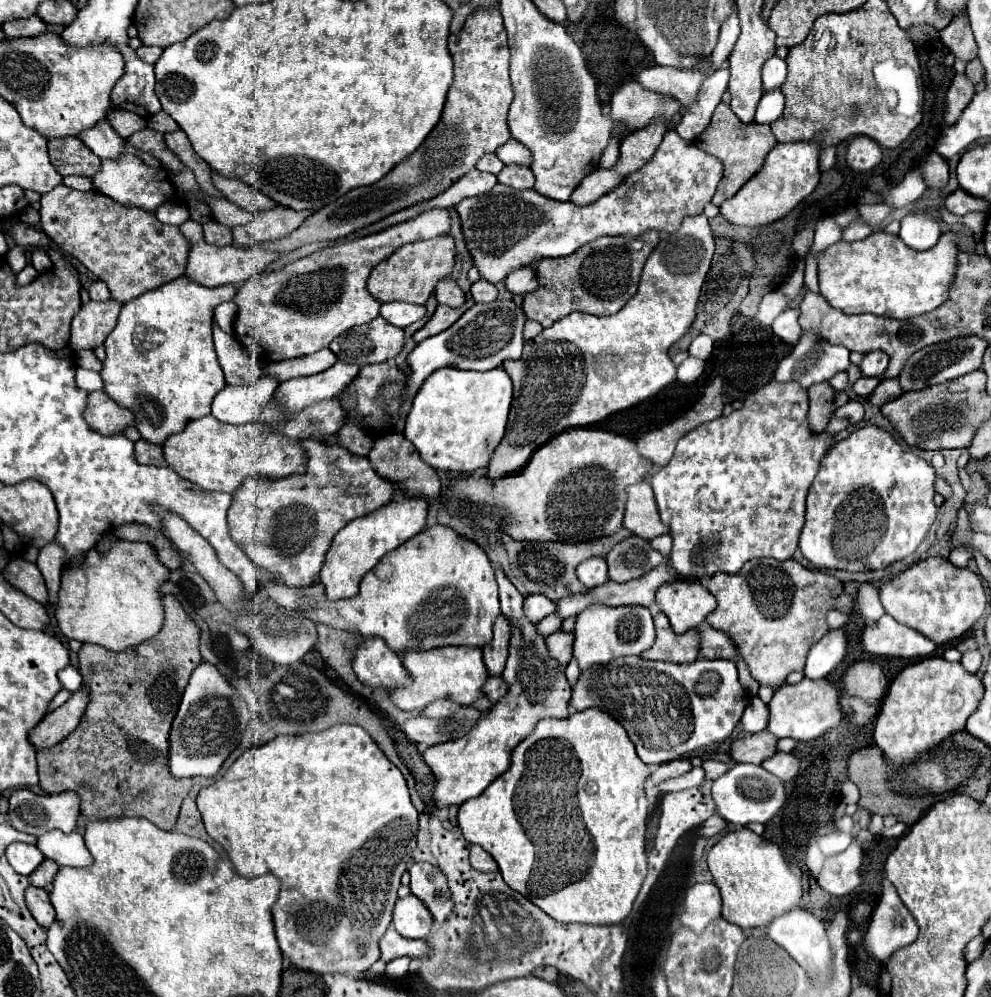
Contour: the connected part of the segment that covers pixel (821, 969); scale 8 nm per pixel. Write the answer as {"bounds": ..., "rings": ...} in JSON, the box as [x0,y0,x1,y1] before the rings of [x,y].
{"bounds":[764,907,832,981],"rings":[[[796,907],[780,917],[774,917],[772,923],[768,927],[764,927],[764,933],[778,943],[782,949],[786,949],[790,953],[790,957],[808,971],[808,975],[816,981],[824,981],[830,973],[830,961],[832,961],[832,953],[830,953],[830,945],[826,939],[826,929],[824,923],[820,919],[816,919],[810,911],[806,911],[804,907]]]}

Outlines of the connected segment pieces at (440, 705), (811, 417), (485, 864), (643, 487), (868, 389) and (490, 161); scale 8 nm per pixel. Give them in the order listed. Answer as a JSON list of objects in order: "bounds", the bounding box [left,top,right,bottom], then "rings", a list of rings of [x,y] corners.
[{"bounds":[422,699,458,719],"rings":[[[438,699],[434,703],[430,703],[422,715],[424,717],[434,717],[434,719],[444,719],[444,717],[450,717],[452,713],[456,713],[458,705],[454,701],[448,701],[448,699]]]},{"bounds":[808,383,836,433],"rings":[[[816,383],[808,389],[810,395],[810,411],[808,411],[808,425],[814,433],[822,433],[834,413],[834,395],[836,391],[830,383]]]},{"bounds":[470,845,498,873],"rings":[[[472,845],[472,847],[470,847],[470,863],[472,863],[472,867],[474,867],[476,871],[484,871],[484,873],[488,873],[488,871],[498,871],[496,861],[494,861],[484,849],[480,849],[480,845]]]},{"bounds":[624,481,668,539],"rings":[[[640,481],[636,485],[628,485],[628,499],[626,499],[626,513],[624,513],[624,527],[642,537],[642,539],[654,539],[662,533],[668,533],[668,527],[662,523],[654,493],[650,483]]]},{"bounds":[852,377,880,397],"rings":[[[860,377],[860,379],[852,385],[852,389],[854,389],[856,395],[860,395],[860,397],[868,397],[868,395],[876,389],[878,383],[880,383],[880,379],[876,379],[876,377]]]},{"bounds":[476,153,504,175],"rings":[[[488,153],[488,155],[484,155],[478,163],[476,163],[476,167],[480,169],[480,171],[488,171],[488,173],[494,173],[494,175],[498,175],[500,171],[502,171],[502,167],[504,167],[504,163],[494,155],[494,153]]]}]

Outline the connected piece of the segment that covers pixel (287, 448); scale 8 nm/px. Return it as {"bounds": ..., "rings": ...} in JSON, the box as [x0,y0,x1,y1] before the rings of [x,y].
{"bounds":[164,415,306,493],"rings":[[[208,415],[186,425],[182,433],[174,433],[164,441],[164,459],[170,469],[180,477],[196,483],[208,491],[234,493],[246,477],[264,475],[280,479],[292,473],[302,473],[306,467],[306,455],[296,439],[288,439],[282,433],[274,433],[260,421],[244,425],[228,425]]]}

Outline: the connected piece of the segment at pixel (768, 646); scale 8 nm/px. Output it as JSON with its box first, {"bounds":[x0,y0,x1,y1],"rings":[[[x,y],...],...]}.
{"bounds":[706,559,842,689],"rings":[[[752,559],[740,573],[716,573],[710,579],[708,591],[716,597],[718,607],[706,621],[710,627],[728,633],[760,685],[778,689],[786,683],[788,673],[804,669],[810,647],[828,633],[826,613],[834,609],[834,587],[840,585],[842,583],[836,577],[822,571],[810,571],[794,559]]]}

